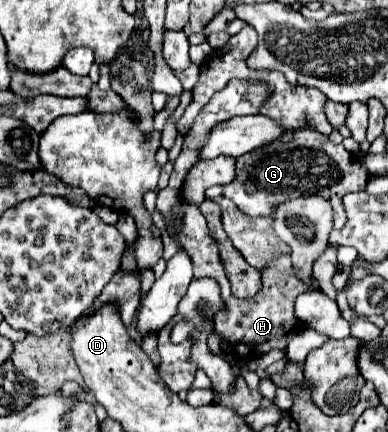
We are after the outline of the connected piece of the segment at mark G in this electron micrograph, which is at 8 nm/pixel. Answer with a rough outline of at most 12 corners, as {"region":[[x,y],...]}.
{"region":[[307,126],[243,154],[243,180],[209,188],[249,216],[307,194],[347,222],[369,172]]}

